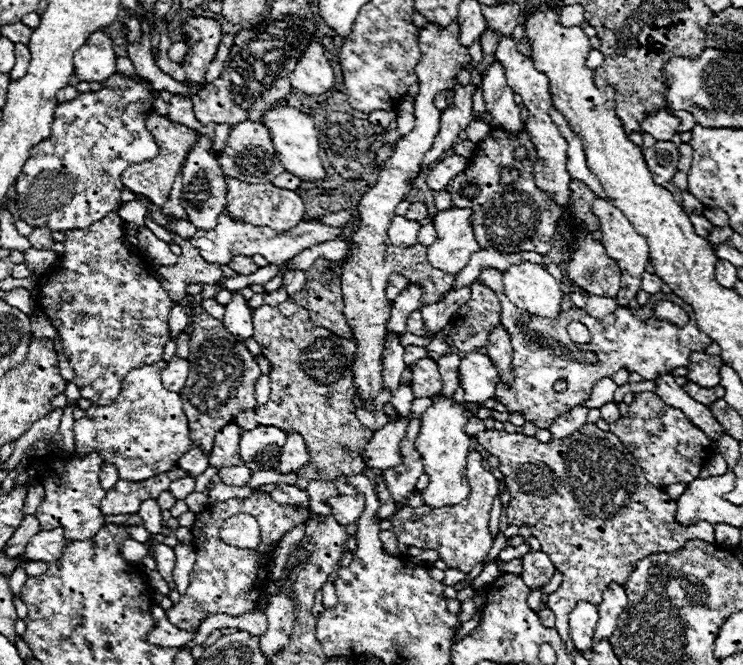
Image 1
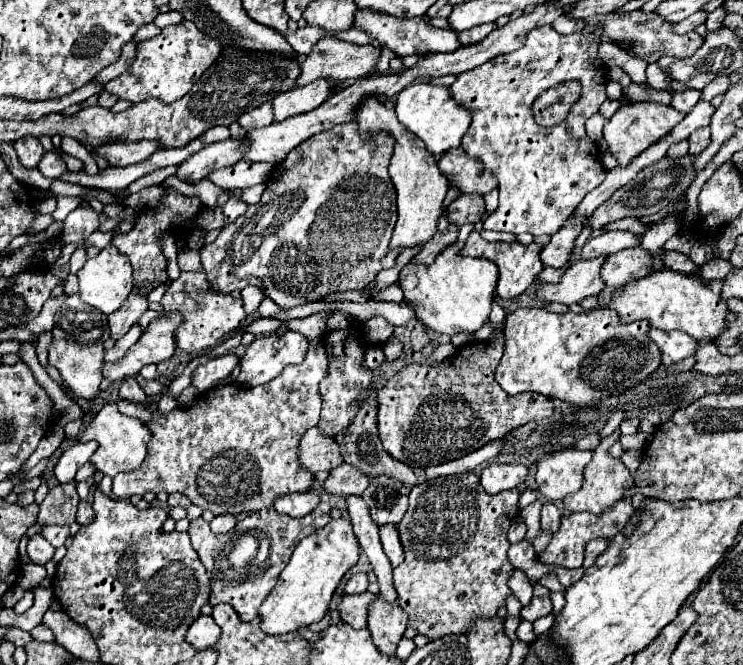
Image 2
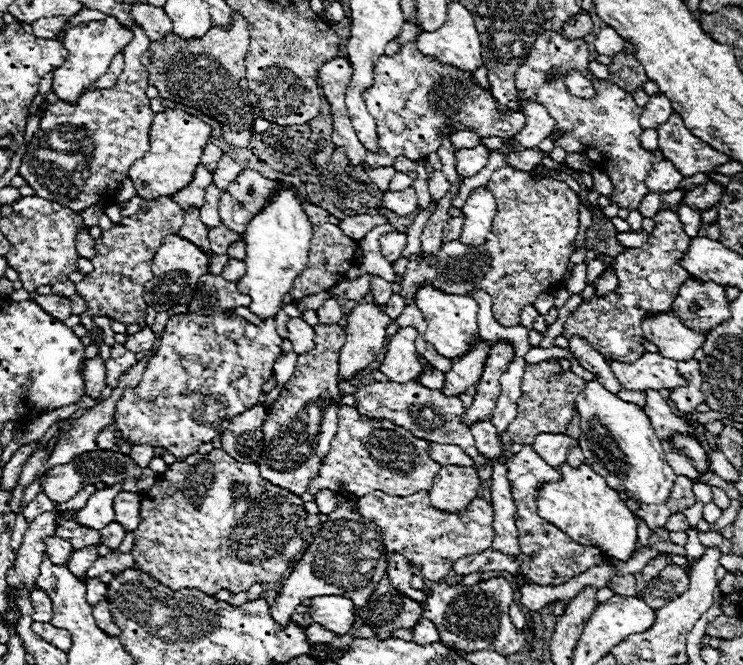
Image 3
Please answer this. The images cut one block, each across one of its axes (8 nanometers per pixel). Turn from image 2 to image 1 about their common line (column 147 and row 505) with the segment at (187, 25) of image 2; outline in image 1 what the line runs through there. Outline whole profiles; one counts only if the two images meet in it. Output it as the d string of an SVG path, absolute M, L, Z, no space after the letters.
M72 454L70 458L50 458L50 472L46 472L40 480L46 486L46 498L36 512L42 530L62 526L66 540L86 540L96 536L96 532L104 526L100 500L106 496L106 490L98 480L102 464L104 462L98 454L88 454L86 458L80 458L78 454Z

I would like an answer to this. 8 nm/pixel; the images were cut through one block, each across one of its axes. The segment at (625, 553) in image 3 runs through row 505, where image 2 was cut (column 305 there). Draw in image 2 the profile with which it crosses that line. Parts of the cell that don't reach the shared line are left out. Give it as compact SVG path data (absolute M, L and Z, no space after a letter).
M330 520L324 528L314 530L306 536L292 552L288 566L282 570L278 586L260 606L262 630L266 634L288 634L298 630L300 626L308 626L312 622L322 620L328 612L328 604L332 600L334 590L338 588L344 574L356 566L360 558L360 544L352 532L350 520Z

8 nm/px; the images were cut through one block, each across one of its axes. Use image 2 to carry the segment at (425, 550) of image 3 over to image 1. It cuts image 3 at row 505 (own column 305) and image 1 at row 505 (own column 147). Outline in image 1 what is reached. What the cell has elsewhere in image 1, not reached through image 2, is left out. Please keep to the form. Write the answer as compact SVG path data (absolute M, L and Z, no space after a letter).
M478 452L468 454L468 464L466 464L466 476L470 484L470 496L458 506L442 506L442 508L428 508L426 504L420 508L410 508L402 506L396 510L396 514L390 518L392 522L392 534L398 538L398 542L406 546L416 546L416 548L432 548L438 550L440 560L444 560L450 568L470 572L478 562L486 558L486 554L492 548L492 536L488 530L488 520L490 520L490 508L494 498L498 496L498 484L496 478L484 468L482 456Z

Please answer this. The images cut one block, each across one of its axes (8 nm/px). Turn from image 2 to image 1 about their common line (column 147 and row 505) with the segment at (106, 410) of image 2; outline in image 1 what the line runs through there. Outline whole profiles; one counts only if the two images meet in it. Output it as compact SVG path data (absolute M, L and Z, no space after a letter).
M434 396L434 404L422 412L422 430L416 440L416 450L424 460L426 474L430 476L430 484L420 492L422 500L430 508L440 506L456 506L468 498L470 486L466 478L466 458L470 436L464 432L464 424L468 418L462 416L462 406L454 402L454 398Z

